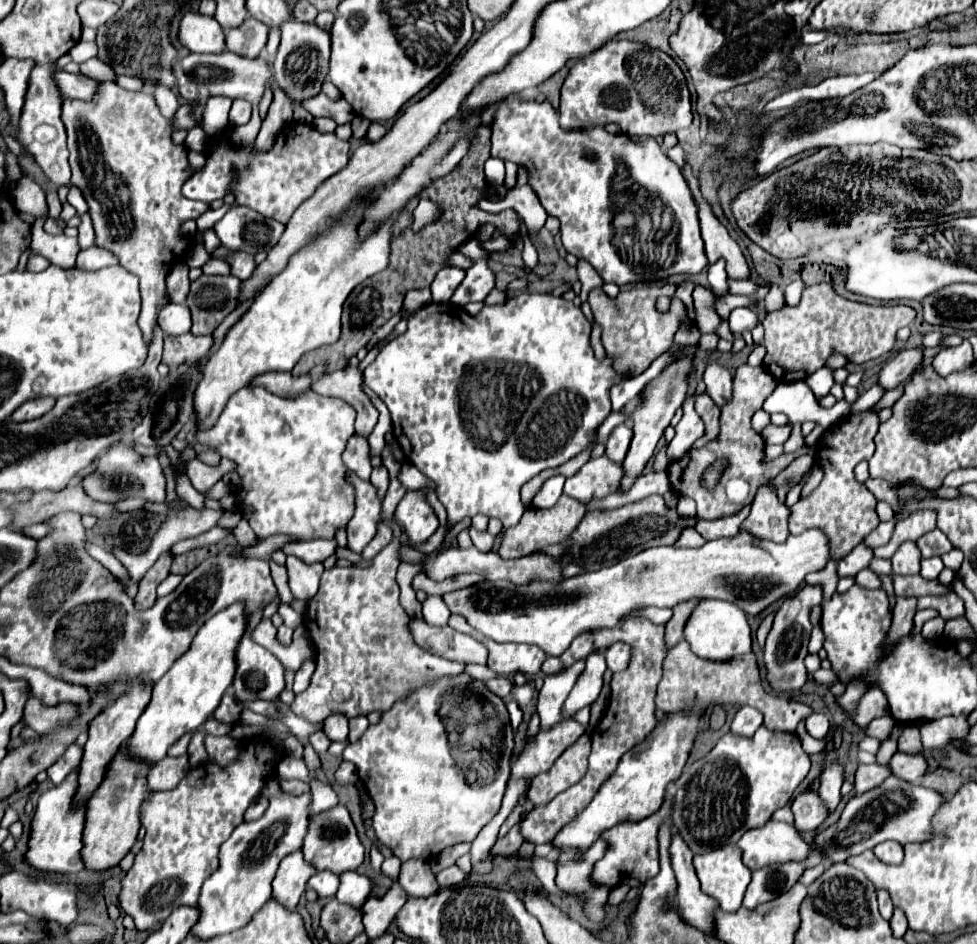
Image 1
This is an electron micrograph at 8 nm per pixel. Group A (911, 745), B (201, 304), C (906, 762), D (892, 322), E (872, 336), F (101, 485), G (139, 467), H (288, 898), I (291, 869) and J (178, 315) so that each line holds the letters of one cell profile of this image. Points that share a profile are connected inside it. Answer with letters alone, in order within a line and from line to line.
A
B
C
D E
F G
H I
J

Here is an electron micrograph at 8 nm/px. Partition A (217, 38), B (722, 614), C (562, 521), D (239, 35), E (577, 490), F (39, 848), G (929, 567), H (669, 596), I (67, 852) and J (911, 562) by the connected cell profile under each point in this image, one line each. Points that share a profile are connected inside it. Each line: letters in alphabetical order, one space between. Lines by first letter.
A
B
C
D
E
F I
G
H
J

